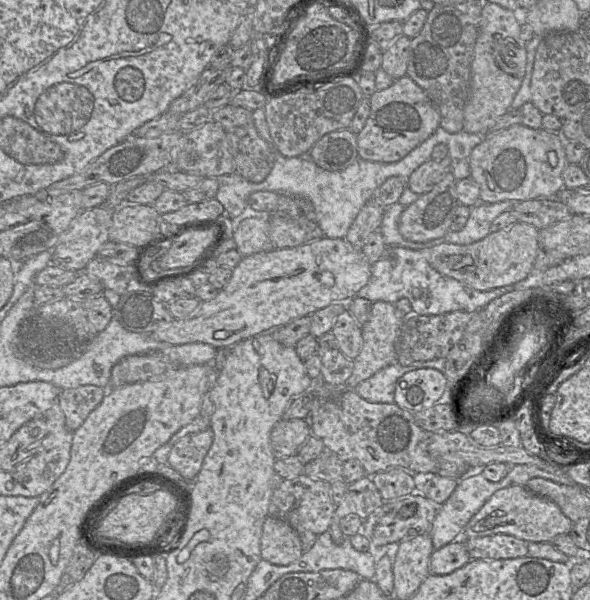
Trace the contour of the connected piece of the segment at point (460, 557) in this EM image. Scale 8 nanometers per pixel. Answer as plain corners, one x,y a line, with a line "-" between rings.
461,537
433,551
429,562
430,574
448,575
465,566
470,560
465,538

